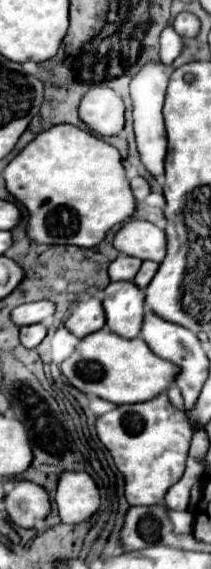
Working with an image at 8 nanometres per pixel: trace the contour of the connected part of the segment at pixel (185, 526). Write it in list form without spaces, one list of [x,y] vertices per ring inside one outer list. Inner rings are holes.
[[[169,511],[169,517],[175,525],[175,533],[177,535],[187,535],[193,529],[193,517],[185,517],[187,513],[179,513],[179,511]]]

